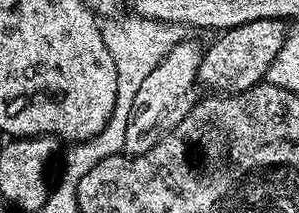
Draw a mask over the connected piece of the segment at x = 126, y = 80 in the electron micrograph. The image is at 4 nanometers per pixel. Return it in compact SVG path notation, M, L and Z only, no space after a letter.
M118 16L107 21L102 26L104 44L108 44L108 52L112 52L112 60L116 60L116 104L110 114L108 124L96 136L86 142L86 170L92 172L100 160L108 160L108 156L116 156L126 149L124 136L128 132L128 116L132 112L132 99L136 96L136 88L140 88L142 81L176 48L178 42L183 41L183 27L175 26L173 22L157 22L151 18L137 16Z

